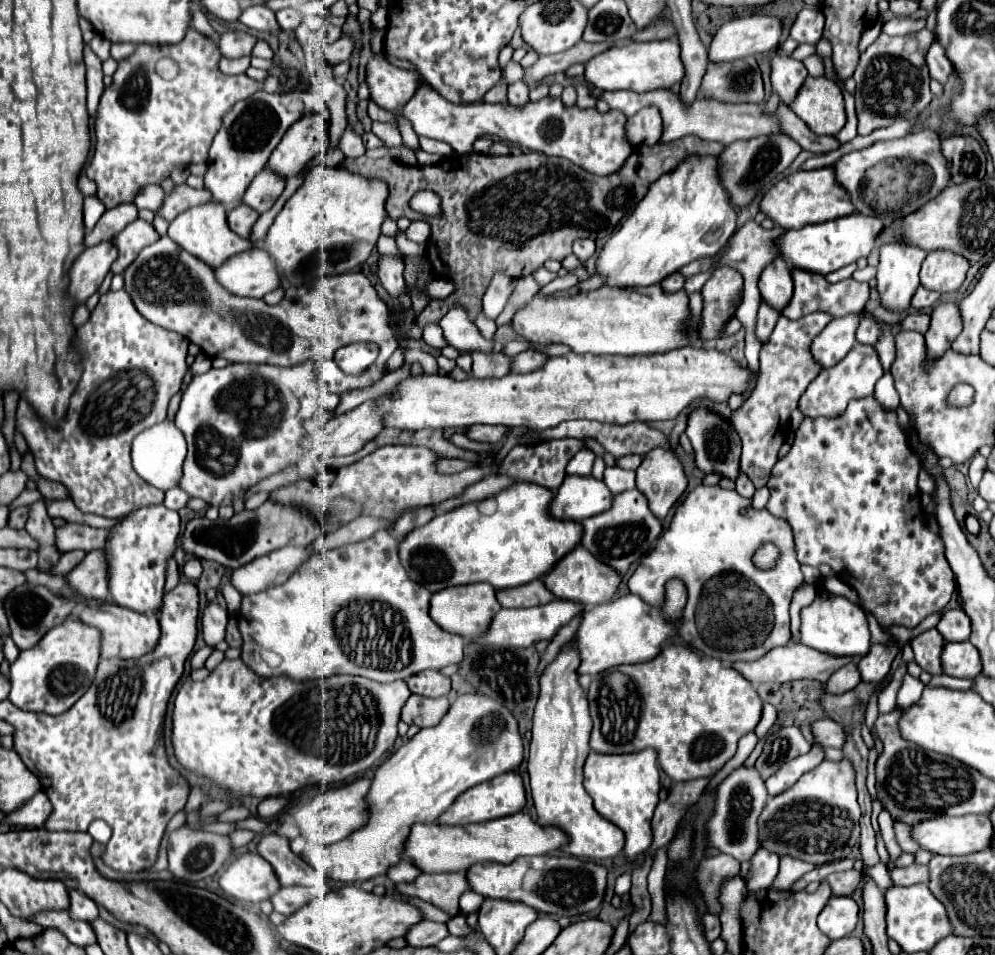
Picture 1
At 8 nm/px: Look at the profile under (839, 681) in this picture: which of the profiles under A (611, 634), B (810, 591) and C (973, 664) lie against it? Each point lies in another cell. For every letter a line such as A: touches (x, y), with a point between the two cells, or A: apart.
A: apart
B: apart
C: apart

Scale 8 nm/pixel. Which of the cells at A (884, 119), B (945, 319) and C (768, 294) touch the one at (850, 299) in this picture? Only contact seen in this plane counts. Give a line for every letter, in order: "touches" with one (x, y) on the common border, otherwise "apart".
A: apart
B: apart
C: touches (792, 292)

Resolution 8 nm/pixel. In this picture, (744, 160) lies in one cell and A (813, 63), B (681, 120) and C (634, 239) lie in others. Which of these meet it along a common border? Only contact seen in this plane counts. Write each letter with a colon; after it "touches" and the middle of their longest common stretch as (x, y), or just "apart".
A: apart
B: touches (755, 137)
C: touches (722, 185)

